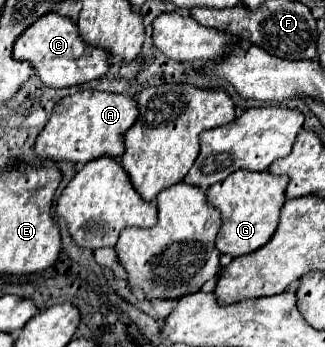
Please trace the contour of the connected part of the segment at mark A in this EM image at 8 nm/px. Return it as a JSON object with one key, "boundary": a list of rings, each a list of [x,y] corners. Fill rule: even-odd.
{"boundary":[[[79,91],[63,97],[45,129],[35,141],[35,151],[55,161],[73,161],[83,165],[91,159],[109,155],[119,159],[125,151],[123,135],[137,119],[137,101],[129,93],[103,93],[103,91]]]}

